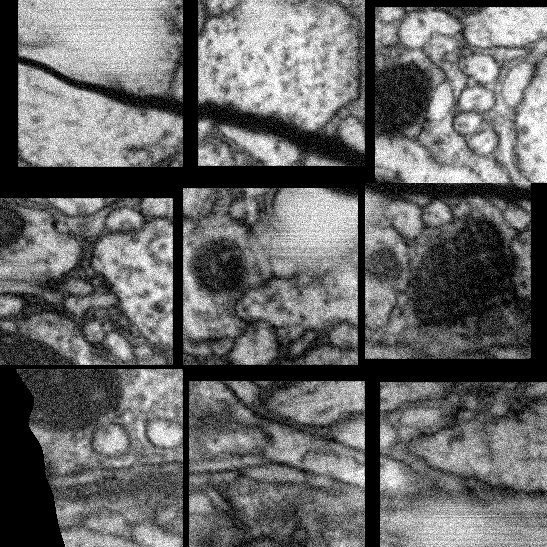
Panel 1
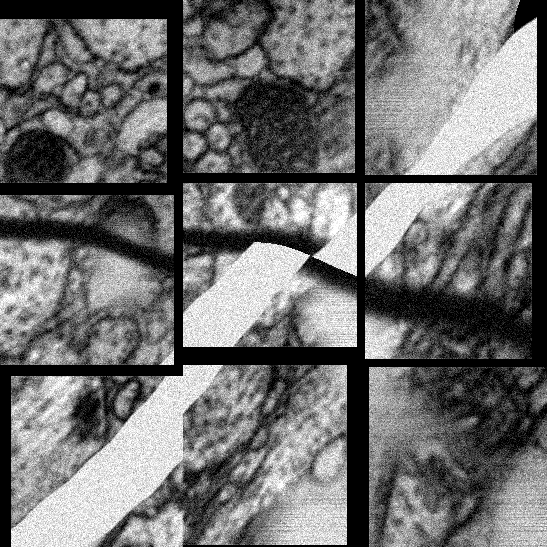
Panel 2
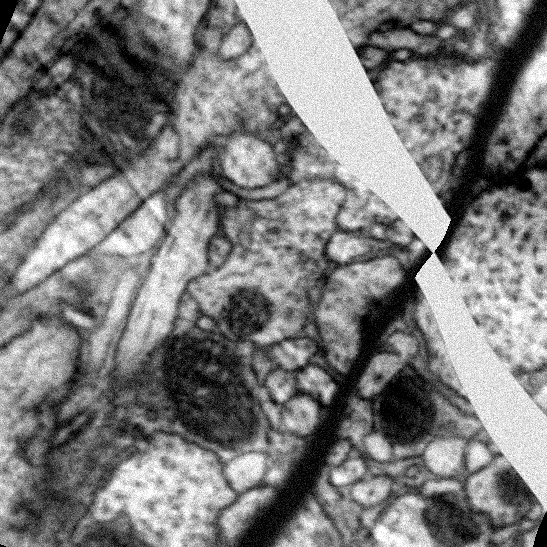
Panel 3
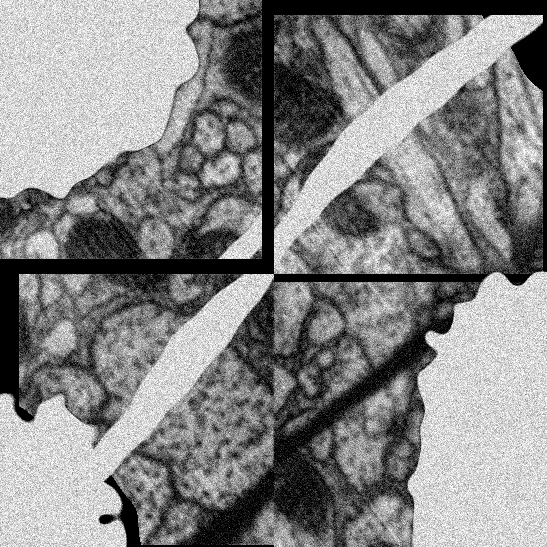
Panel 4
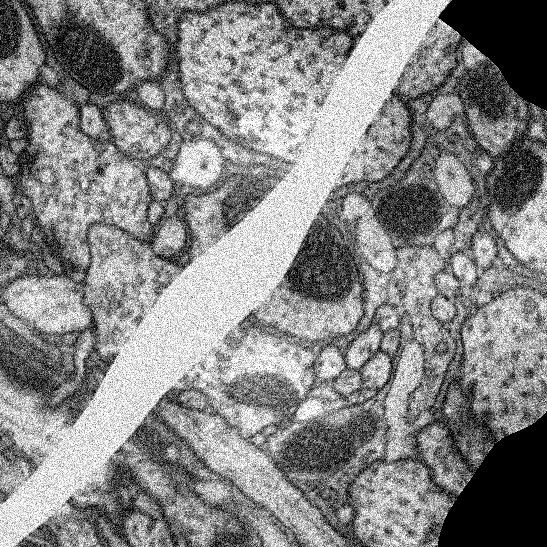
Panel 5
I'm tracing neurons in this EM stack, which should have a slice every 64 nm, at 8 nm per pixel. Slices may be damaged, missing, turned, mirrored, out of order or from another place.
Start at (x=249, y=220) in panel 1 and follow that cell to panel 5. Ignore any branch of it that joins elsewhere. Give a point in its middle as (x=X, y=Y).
(x=160, y=187)

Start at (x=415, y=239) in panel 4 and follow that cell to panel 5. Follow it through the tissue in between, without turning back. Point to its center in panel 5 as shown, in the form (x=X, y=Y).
(x=193, y=400)

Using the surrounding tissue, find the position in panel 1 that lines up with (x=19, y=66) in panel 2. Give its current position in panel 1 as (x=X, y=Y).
(x=479, y=32)

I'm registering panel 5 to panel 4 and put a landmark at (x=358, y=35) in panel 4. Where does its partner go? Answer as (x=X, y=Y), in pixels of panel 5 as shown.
(x=278, y=532)

